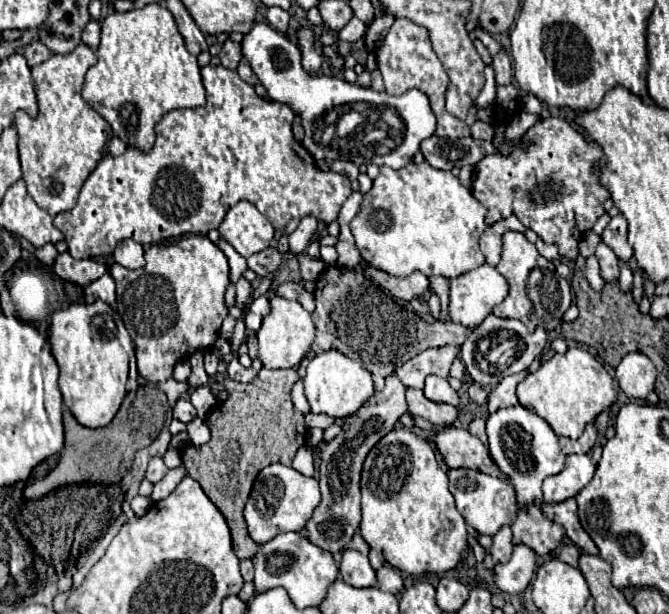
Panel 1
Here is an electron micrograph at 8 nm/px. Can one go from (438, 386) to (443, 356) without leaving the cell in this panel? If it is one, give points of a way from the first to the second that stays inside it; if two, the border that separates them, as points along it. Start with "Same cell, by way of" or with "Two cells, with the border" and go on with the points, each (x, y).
Two cells, with the border (423, 390), (423, 388), (425, 387), (425, 380), (428, 378), (428, 375), (434, 374), (439, 375), (440, 377), (447, 378)

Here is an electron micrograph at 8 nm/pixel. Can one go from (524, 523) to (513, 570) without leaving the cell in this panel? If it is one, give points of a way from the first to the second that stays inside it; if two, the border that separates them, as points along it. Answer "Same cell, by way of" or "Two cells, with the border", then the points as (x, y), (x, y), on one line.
Two cells, with the border (515, 546), (519, 544), (524, 544), (525, 546), (530, 547), (530, 549), (533, 549), (537, 553), (537, 556), (539, 558)

